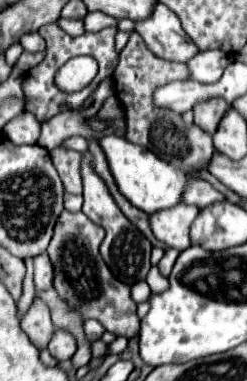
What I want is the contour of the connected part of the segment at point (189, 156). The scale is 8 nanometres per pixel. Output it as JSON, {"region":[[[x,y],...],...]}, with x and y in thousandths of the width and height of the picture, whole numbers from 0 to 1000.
{"region":[[[538,84],[514,121],[490,131],[482,168],[457,189],[466,210],[466,252],[506,283],[506,315],[514,315],[514,346],[506,362],[522,362],[547,378],[587,383],[595,394],[619,394],[644,415],[668,415],[676,425],[700,425],[709,436],[733,436],[757,457],[798,441],[830,441],[830,404],[862,404],[862,373],[854,357],[830,352],[814,336],[773,331],[741,336],[733,304],[709,299],[709,310],[676,310],[676,289],[619,289],[611,247],[636,226],[700,210],[749,210],[749,173],[725,163],[676,163],[668,152],[628,147],[579,100]]]}

